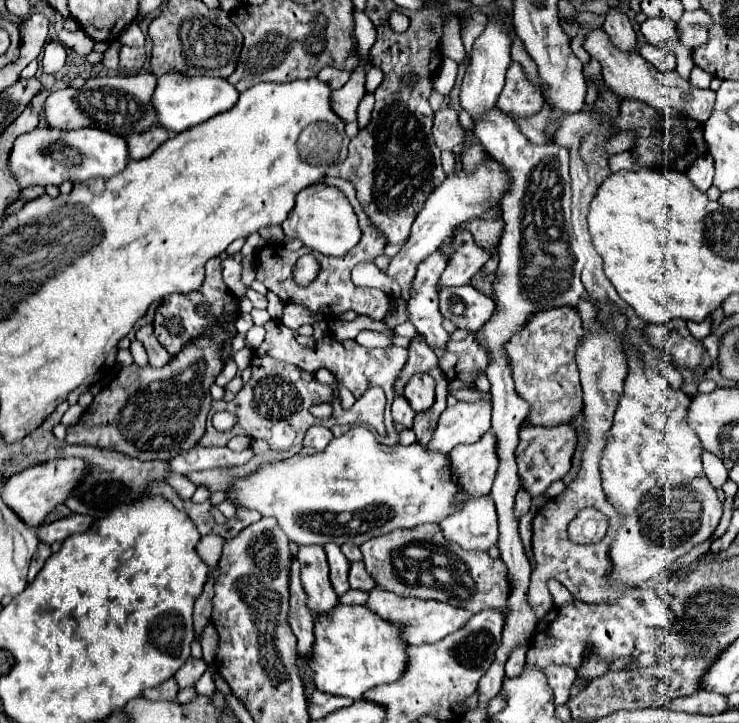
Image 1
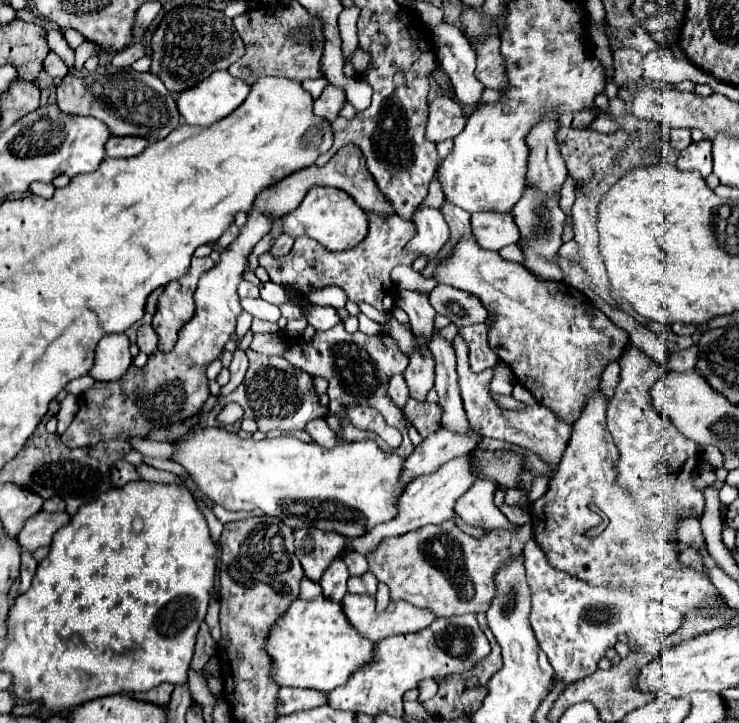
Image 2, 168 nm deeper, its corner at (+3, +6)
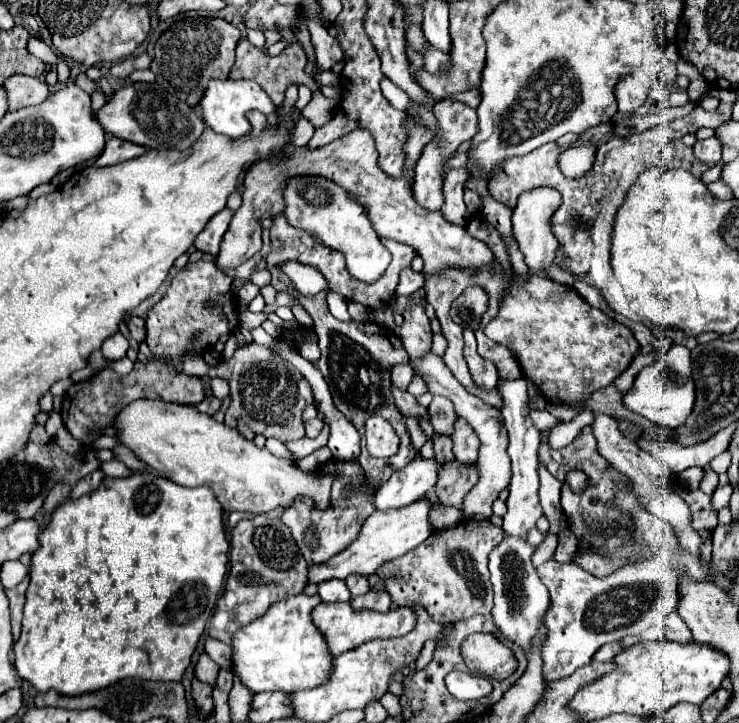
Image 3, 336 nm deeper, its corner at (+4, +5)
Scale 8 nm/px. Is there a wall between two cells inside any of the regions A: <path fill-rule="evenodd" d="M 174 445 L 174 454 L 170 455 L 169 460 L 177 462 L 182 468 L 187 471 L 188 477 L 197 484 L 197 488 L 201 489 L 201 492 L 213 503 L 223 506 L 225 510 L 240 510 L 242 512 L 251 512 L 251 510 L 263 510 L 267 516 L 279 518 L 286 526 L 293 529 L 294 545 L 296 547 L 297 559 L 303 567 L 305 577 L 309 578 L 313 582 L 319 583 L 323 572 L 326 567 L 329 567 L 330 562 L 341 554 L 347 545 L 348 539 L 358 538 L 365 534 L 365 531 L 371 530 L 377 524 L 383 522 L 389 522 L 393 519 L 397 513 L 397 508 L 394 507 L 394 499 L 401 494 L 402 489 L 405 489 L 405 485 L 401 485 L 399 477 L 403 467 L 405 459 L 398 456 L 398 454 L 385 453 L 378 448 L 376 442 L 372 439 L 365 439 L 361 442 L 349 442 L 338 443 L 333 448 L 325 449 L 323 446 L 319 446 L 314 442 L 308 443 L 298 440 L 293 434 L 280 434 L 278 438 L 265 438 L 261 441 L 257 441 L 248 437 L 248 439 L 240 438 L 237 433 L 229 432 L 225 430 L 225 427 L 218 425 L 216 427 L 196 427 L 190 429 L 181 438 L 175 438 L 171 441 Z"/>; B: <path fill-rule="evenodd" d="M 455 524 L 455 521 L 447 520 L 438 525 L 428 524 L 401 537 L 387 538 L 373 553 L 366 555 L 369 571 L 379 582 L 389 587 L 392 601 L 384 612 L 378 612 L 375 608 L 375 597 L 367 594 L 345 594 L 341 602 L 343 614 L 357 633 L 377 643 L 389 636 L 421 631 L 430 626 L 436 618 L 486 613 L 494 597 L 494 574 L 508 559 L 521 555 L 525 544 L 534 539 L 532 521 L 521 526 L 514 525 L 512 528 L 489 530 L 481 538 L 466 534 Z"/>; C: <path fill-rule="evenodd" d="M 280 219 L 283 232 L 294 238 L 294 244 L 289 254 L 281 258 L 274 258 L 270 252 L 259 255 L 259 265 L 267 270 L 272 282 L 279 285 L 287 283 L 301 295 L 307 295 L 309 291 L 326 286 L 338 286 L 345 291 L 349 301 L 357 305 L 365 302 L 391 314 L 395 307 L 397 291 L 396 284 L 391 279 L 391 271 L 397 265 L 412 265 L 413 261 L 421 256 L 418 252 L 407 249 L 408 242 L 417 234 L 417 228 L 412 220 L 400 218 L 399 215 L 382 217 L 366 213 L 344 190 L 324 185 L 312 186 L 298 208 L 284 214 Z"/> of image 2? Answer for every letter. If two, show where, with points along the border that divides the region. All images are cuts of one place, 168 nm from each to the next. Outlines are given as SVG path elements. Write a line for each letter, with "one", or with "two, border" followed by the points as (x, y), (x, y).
A: two, border (293, 529), (297, 526), (319, 527), (325, 530), (333, 530), (348, 538)
B: two, border (392, 601), (409, 601), (414, 605), (427, 609), (436, 617)
C: two, border (368, 213), (366, 235), (351, 249), (331, 250), (305, 235), (294, 239)

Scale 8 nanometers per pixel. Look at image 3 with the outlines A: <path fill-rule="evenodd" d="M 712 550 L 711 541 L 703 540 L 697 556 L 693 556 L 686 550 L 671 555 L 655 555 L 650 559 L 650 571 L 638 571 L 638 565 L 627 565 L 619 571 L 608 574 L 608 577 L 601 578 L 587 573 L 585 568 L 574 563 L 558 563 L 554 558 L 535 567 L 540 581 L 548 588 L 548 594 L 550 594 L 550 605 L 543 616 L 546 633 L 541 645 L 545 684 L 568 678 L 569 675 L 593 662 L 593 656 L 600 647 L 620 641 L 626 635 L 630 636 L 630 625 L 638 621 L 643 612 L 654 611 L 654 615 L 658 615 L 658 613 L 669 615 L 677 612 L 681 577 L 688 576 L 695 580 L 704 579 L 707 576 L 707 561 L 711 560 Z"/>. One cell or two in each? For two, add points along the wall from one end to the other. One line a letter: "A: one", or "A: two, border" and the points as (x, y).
A: one

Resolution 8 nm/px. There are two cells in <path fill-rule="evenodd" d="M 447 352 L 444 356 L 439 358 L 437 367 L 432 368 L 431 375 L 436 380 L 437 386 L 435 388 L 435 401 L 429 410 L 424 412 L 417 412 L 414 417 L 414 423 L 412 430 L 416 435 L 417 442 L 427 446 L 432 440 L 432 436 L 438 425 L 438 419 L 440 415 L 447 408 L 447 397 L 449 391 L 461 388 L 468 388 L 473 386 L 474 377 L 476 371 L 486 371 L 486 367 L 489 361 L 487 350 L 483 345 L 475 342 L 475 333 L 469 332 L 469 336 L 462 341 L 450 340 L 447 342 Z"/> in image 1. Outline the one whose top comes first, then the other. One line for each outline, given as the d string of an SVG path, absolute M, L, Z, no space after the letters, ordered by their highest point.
M475 333L462 341L447 342L447 352L439 358L437 367L443 370L448 391L473 386L476 371L486 371L489 361L487 350L475 342Z
M434 367L431 370L431 375L436 380L437 386L435 388L435 401L429 410L424 412L417 412L414 417L412 430L416 435L417 442L427 446L432 440L432 436L438 425L440 415L447 408L448 381L443 370L440 367Z

